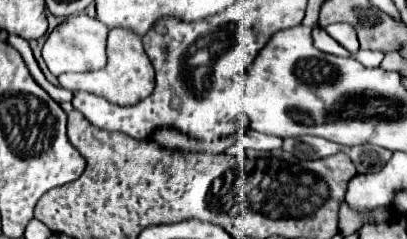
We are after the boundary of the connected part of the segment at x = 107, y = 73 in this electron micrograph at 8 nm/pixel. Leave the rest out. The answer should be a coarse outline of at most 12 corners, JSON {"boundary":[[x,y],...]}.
{"boundary":[[113,28],[109,62],[89,74],[61,74],[71,92],[111,104],[137,104],[153,92],[155,72],[141,36]]}

